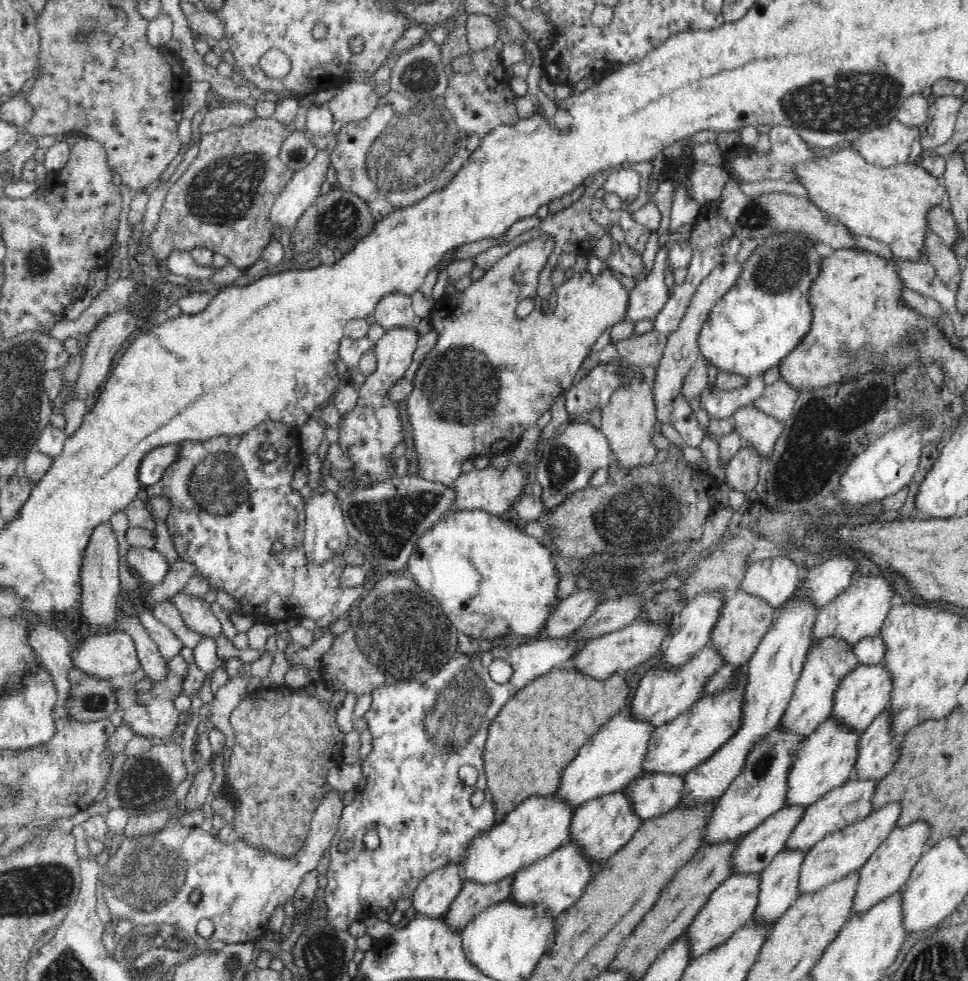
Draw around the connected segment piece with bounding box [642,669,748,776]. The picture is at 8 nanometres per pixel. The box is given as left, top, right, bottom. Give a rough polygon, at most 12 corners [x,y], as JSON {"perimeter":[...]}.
{"perimeter":[[742,680],[657,726],[642,768],[683,776],[739,729]]}

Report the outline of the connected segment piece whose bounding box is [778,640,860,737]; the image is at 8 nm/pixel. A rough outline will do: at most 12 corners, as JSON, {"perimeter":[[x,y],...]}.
{"perimeter":[[853,645],[810,648],[779,722],[800,737],[828,720]]}

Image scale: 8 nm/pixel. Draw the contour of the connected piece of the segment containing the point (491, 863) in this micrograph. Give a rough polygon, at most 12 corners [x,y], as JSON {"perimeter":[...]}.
{"perimeter":[[527,798],[464,848],[489,885],[568,844],[574,809]]}

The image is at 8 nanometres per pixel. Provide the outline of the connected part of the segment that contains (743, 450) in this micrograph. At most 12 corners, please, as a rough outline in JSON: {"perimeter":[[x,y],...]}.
{"perimeter":[[742,445],[726,464],[728,488],[749,496],[762,460]]}

